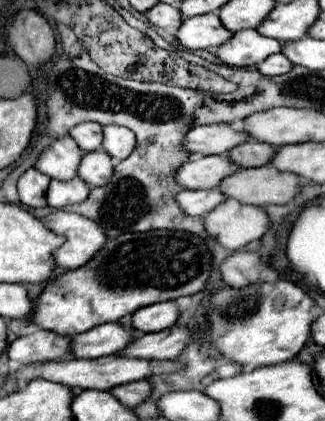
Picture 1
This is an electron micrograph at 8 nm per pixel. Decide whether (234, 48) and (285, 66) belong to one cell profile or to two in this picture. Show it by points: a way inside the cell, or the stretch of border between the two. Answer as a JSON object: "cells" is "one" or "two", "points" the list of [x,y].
{"cells":"two","points":[[257,67],[266,58],[269,58],[272,54],[281,53]]}

